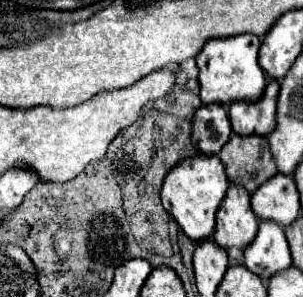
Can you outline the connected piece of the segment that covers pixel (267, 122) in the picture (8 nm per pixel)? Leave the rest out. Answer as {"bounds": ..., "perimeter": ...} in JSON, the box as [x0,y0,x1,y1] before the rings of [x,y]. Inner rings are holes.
{"bounds":[228,79,280,135],"perimeter":[[[270,79],[258,103],[230,103],[228,115],[234,133],[238,135],[268,135],[274,129],[276,99],[280,83]]]}

